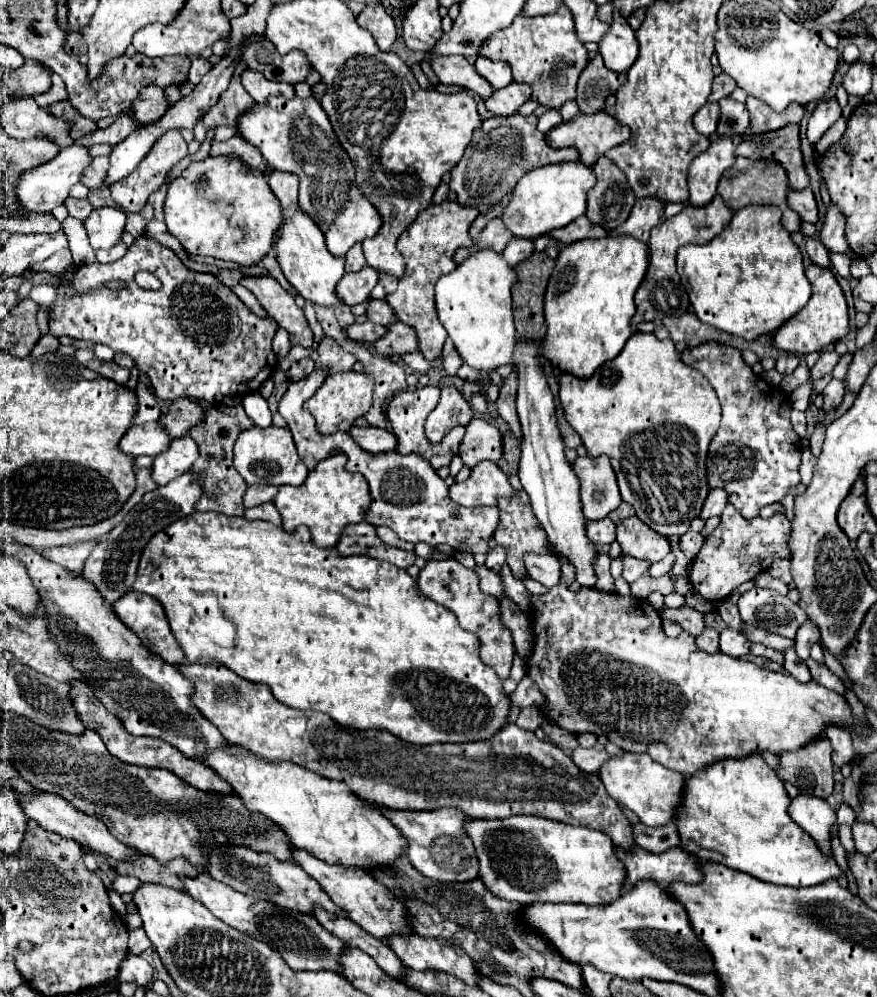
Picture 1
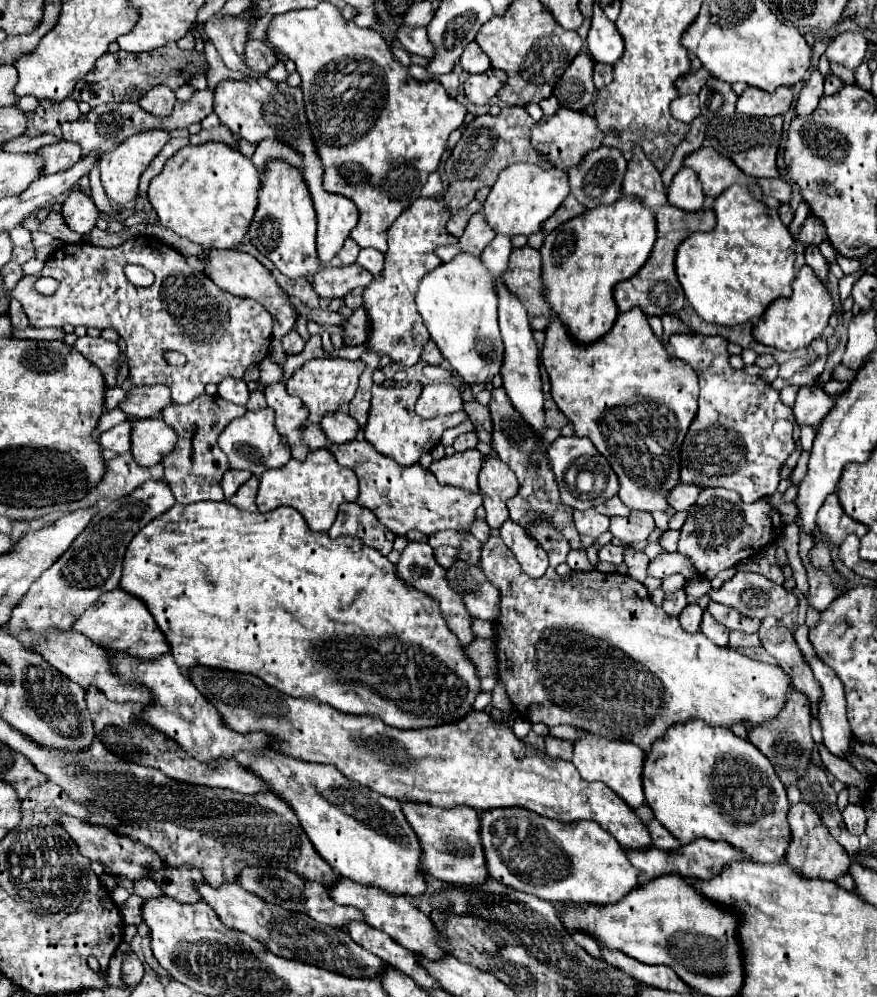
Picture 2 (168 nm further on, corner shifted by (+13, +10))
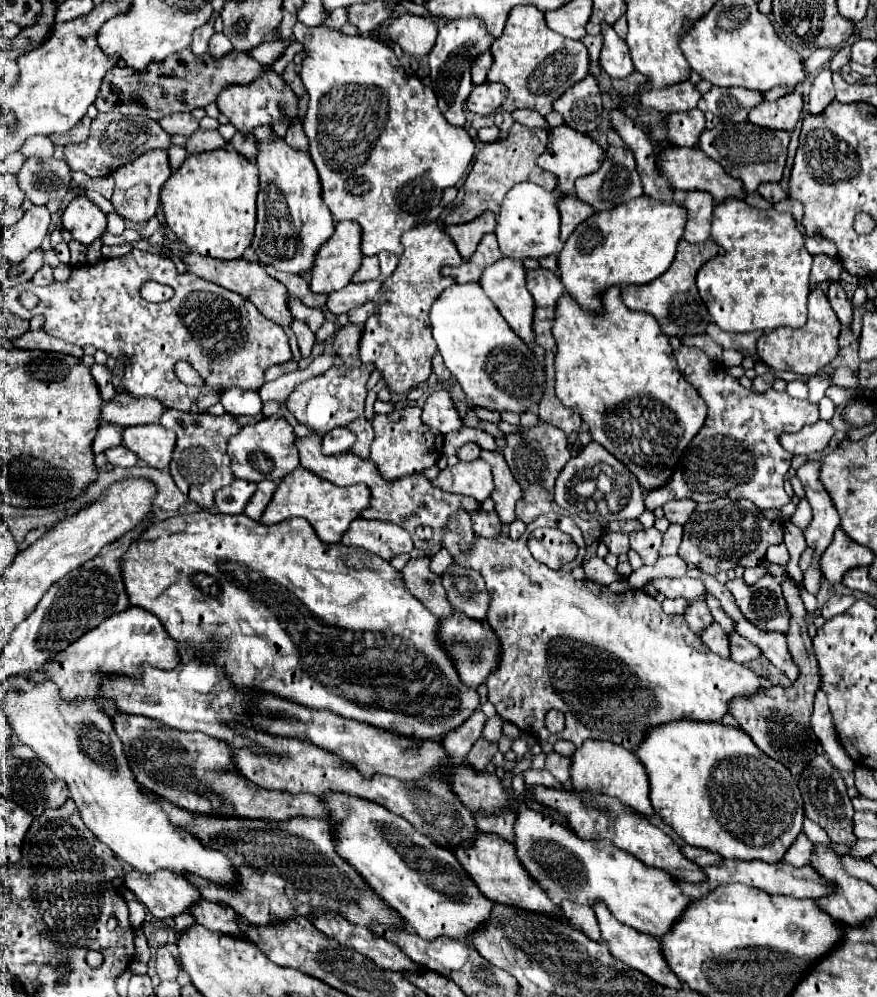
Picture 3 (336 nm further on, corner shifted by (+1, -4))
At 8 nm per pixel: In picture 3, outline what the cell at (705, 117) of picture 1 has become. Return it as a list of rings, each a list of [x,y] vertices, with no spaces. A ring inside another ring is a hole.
[[[700,109],[668,113],[664,119],[666,137],[676,147],[696,147],[698,135],[704,131],[704,113]]]

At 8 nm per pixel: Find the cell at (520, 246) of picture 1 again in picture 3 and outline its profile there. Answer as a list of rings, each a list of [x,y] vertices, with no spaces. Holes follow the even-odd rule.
[[[502,257],[500,261],[492,263],[490,267],[486,267],[482,271],[480,283],[482,289],[486,291],[486,295],[492,299],[492,303],[496,305],[496,309],[502,313],[502,317],[508,321],[508,325],[514,329],[514,333],[526,341],[528,347],[536,349],[534,343],[534,335],[532,335],[532,315],[534,315],[534,299],[526,289],[526,269],[522,263],[518,263],[518,259],[506,259]]]

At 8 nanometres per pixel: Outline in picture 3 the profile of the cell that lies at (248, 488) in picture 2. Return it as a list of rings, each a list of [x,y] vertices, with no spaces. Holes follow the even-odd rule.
[[[262,481],[262,483],[258,483],[254,495],[250,497],[250,501],[248,501],[246,509],[244,509],[244,515],[248,515],[250,519],[258,521],[262,517],[264,509],[266,509],[266,505],[270,503],[274,489],[276,489],[274,481]]]

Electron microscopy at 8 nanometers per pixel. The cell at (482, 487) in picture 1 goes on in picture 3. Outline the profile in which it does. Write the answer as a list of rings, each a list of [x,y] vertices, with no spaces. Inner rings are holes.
[[[482,459],[470,461],[470,463],[456,463],[454,467],[446,467],[440,471],[436,479],[432,479],[432,485],[438,489],[458,493],[458,495],[468,495],[474,497],[476,501],[484,501],[490,497],[494,483],[492,483],[492,473],[490,465],[484,463]]]

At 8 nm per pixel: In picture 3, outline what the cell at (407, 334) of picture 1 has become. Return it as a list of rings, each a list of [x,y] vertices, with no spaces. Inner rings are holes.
[[[346,323],[344,327],[340,327],[334,333],[334,349],[336,349],[336,355],[344,361],[346,367],[358,367],[360,365],[358,343],[360,343],[362,331],[364,331],[364,325]]]

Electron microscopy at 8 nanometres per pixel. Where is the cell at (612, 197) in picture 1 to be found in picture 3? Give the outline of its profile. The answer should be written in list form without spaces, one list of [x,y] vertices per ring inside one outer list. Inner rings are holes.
[[[610,145],[606,149],[606,159],[602,167],[594,175],[586,175],[582,179],[576,179],[576,189],[574,189],[578,199],[584,199],[594,207],[594,211],[604,211],[604,209],[614,209],[620,203],[626,203],[638,195],[642,195],[642,183],[640,175],[636,171],[636,161],[630,149],[626,147],[614,147]]]

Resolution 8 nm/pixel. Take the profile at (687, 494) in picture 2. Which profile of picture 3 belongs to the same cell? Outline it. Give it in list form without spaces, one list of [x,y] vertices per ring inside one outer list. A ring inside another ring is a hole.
[[[680,499],[680,501],[668,501],[662,509],[664,509],[664,517],[670,521],[670,523],[680,523],[684,525],[686,519],[690,517],[690,511],[696,507],[694,501],[690,499]]]

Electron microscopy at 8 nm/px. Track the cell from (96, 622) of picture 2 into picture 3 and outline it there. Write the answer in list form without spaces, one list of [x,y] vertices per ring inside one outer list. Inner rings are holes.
[[[128,607],[126,611],[122,611],[122,615],[104,619],[94,631],[88,631],[86,635],[82,635],[82,639],[70,643],[70,647],[62,649],[40,669],[28,671],[26,677],[36,683],[54,681],[64,701],[92,701],[102,709],[116,709],[112,701],[100,695],[102,681],[98,677],[98,671],[108,675],[120,673],[134,677],[136,673],[140,673],[140,665],[144,663],[158,669],[174,669],[180,663],[178,643],[168,635],[156,615],[140,607]]]

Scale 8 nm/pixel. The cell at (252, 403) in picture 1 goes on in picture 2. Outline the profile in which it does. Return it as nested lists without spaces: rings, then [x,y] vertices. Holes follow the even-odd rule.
[[[228,377],[226,381],[222,381],[218,385],[218,395],[230,403],[236,403],[236,405],[246,405],[248,403],[248,397],[250,397],[250,391],[246,387],[246,383],[242,379],[234,379],[234,377]]]

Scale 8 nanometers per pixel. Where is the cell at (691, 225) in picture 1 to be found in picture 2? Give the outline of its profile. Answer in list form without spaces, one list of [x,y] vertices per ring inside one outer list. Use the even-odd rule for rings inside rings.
[[[662,205],[660,209],[656,209],[656,229],[658,229],[658,237],[654,243],[654,249],[648,257],[648,261],[642,265],[642,269],[616,285],[616,305],[620,311],[630,311],[634,307],[642,309],[646,315],[674,315],[678,313],[678,309],[682,309],[686,305],[686,297],[684,291],[676,279],[676,271],[674,271],[674,255],[676,255],[676,247],[680,245],[680,241],[694,233],[694,231],[710,231],[714,229],[716,221],[714,221],[714,211],[710,213],[710,209],[700,209],[694,213],[686,213],[682,209],[676,209],[674,205]]]

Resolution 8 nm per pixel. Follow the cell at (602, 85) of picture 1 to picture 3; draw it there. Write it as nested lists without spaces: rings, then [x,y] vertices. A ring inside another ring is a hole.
[[[592,75],[570,87],[560,95],[552,107],[564,117],[564,123],[584,135],[594,131],[602,121],[602,97],[598,83]]]

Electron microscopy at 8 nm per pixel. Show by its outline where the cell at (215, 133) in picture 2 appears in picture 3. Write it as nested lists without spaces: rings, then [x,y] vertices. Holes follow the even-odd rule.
[[[204,129],[194,131],[194,135],[190,135],[184,145],[184,149],[190,155],[212,151],[212,149],[222,149],[222,147],[226,147],[226,141],[220,137],[220,133],[218,131],[204,131]]]

